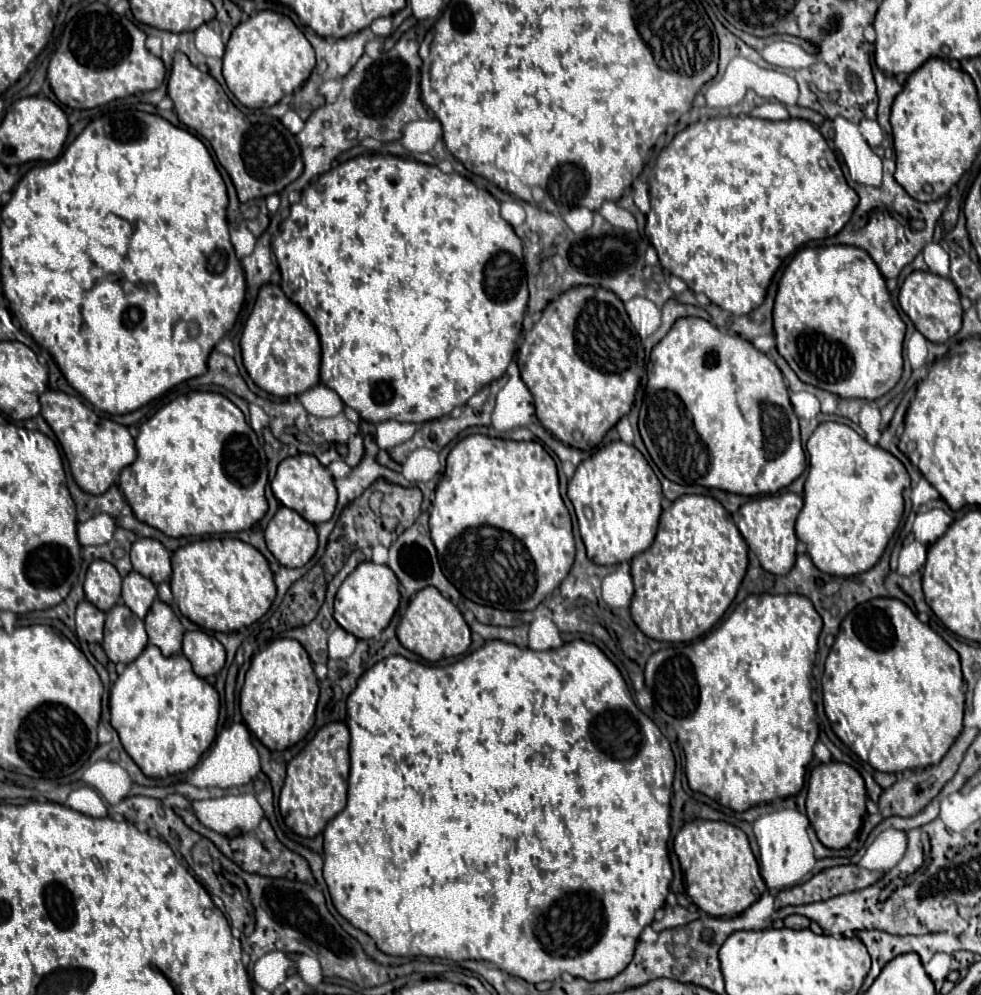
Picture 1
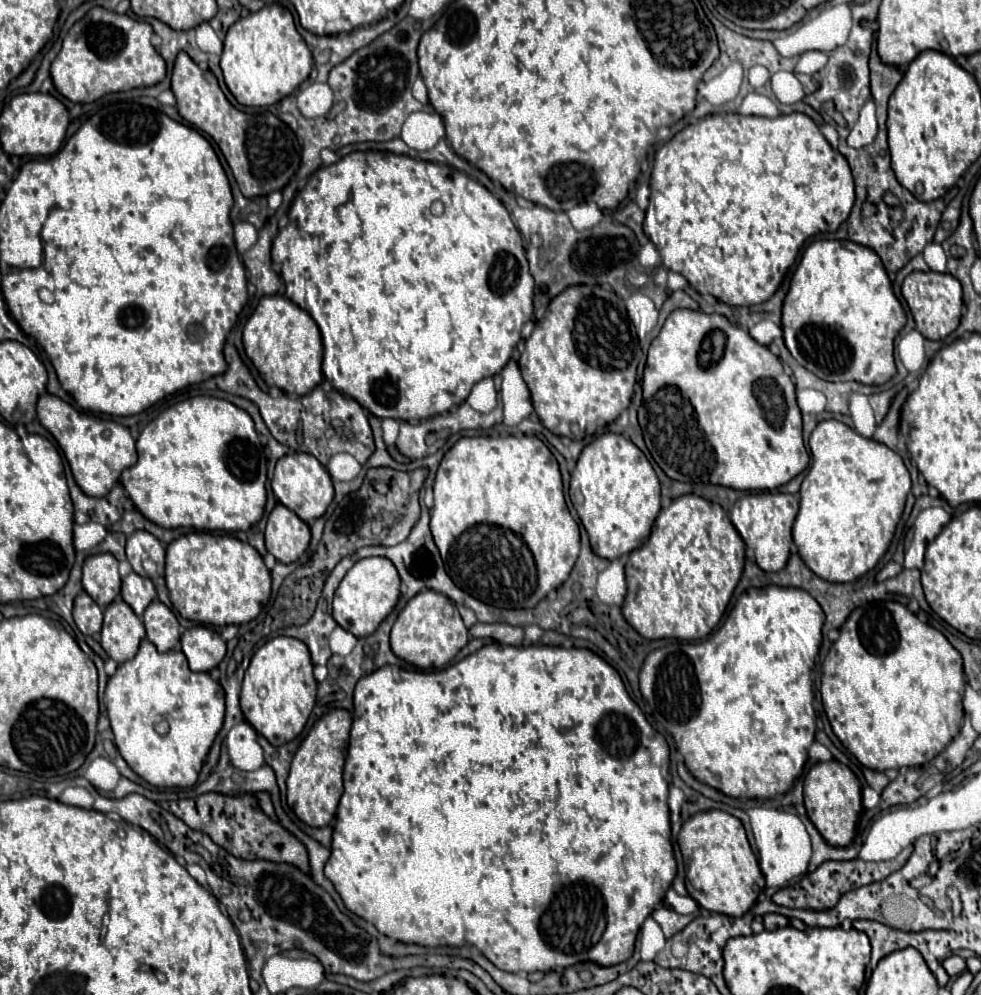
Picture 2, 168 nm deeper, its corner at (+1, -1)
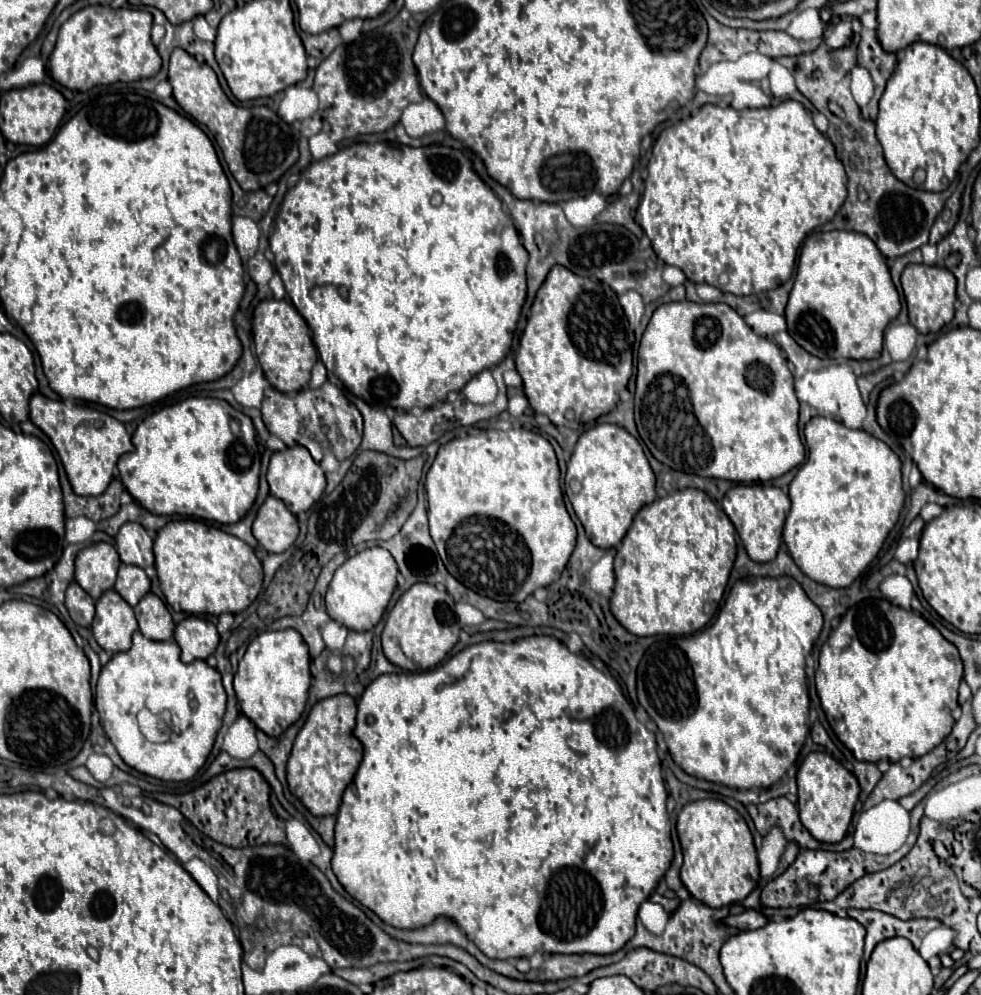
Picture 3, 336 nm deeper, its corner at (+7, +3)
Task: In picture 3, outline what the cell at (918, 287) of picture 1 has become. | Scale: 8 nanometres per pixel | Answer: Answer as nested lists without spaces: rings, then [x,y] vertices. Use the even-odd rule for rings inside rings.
[[[911,264],[901,274],[901,286],[909,308],[909,322],[921,332],[939,332],[945,324],[951,322],[955,312],[955,276],[939,266],[927,266],[927,264]]]

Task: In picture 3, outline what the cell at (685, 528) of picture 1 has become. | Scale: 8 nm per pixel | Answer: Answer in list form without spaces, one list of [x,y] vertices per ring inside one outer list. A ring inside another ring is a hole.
[[[685,488],[643,506],[615,554],[615,588],[611,596],[613,616],[635,636],[693,634],[701,630],[715,616],[723,598],[731,572],[731,550],[735,562],[735,528],[723,508],[703,490]]]

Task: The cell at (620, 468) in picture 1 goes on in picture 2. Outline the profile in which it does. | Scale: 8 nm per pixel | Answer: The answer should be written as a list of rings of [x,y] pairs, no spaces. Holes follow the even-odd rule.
[[[613,432],[583,448],[571,472],[569,496],[589,534],[591,550],[607,560],[617,560],[645,544],[659,514],[659,480],[653,466],[629,438]]]

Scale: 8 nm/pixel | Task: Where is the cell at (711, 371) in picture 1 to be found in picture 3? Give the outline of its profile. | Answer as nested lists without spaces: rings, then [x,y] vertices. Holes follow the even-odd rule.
[[[669,302],[669,304],[661,304],[645,332],[639,344],[639,354],[637,354],[637,390],[634,395],[634,420],[639,430],[639,436],[643,438],[645,446],[649,448],[649,452],[663,464],[667,464],[669,468],[677,468],[689,474],[697,474],[703,478],[723,478],[723,480],[733,480],[733,482],[767,482],[773,478],[783,476],[785,472],[789,472],[791,468],[799,466],[805,460],[805,446],[801,442],[799,436],[799,400],[795,396],[793,390],[793,374],[787,366],[787,358],[781,354],[781,348],[773,342],[767,340],[759,334],[753,332],[751,326],[747,326],[747,322],[743,320],[743,316],[739,316],[731,306],[721,304],[721,302],[707,302],[707,304],[697,304],[697,302]]]

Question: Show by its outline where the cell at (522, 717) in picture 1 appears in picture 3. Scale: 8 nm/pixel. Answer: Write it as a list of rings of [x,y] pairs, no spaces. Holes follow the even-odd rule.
[[[529,636],[515,642],[467,646],[447,662],[421,674],[383,674],[365,688],[357,708],[355,736],[363,744],[363,762],[347,786],[337,812],[331,860],[337,880],[353,898],[395,928],[421,928],[437,916],[449,916],[485,956],[497,960],[529,958],[535,952],[613,954],[633,938],[637,910],[667,872],[673,860],[673,842],[671,822],[665,810],[667,788],[655,752],[655,734],[635,718],[631,704],[613,676],[597,670],[585,656],[569,652],[551,636]]]

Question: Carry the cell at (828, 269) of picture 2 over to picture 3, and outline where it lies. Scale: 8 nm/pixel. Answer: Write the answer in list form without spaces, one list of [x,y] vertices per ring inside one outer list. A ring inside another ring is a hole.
[[[849,230],[807,236],[785,310],[787,330],[797,344],[819,358],[877,358],[883,348],[883,330],[899,310],[901,300],[887,260],[869,236]]]

